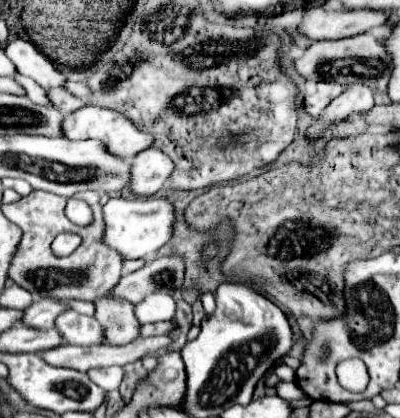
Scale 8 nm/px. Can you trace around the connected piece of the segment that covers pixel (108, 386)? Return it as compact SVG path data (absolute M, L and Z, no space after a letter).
M101 367L101 369L89 371L89 377L93 377L93 381L97 381L97 385L105 391L119 389L123 375L125 375L123 367Z

